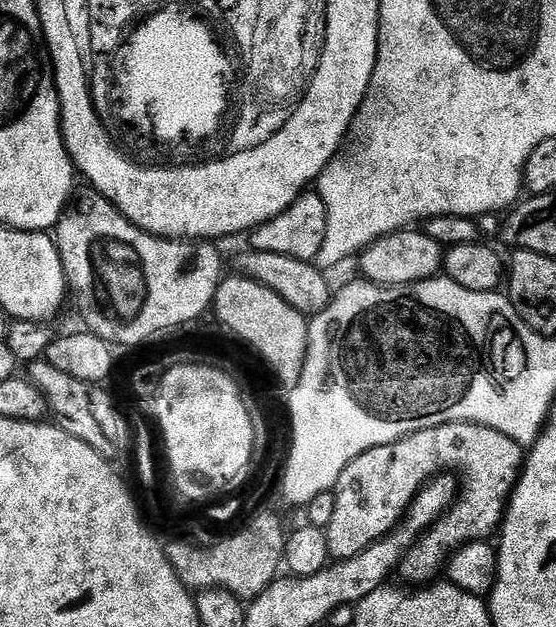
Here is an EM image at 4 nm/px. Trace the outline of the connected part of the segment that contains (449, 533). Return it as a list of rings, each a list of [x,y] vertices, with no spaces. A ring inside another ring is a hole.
[[[445,424],[420,430],[388,446],[376,446],[357,456],[346,467],[344,474],[340,474],[337,484],[332,489],[336,498],[336,510],[332,514],[332,522],[328,522],[324,529],[331,557],[335,561],[347,560],[363,552],[370,544],[375,544],[380,537],[386,536],[398,525],[415,495],[430,477],[453,470],[460,474],[460,498],[455,500],[454,507],[441,520],[435,522],[433,528],[417,545],[410,549],[400,565],[401,575],[406,575],[415,583],[413,585],[424,586],[437,577],[434,576],[437,572],[439,575],[445,569],[454,549],[461,544],[471,544],[473,540],[486,540],[499,531],[502,517],[506,515],[506,505],[510,502],[510,495],[522,474],[523,463],[523,445],[512,442],[512,438],[500,434],[500,430],[492,430],[479,424]]]

